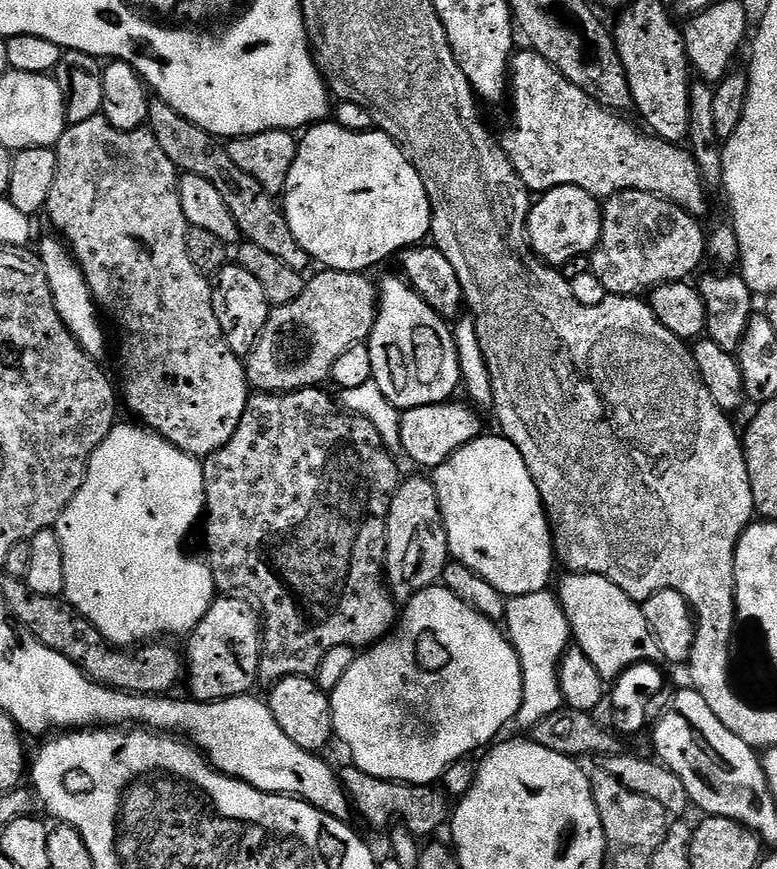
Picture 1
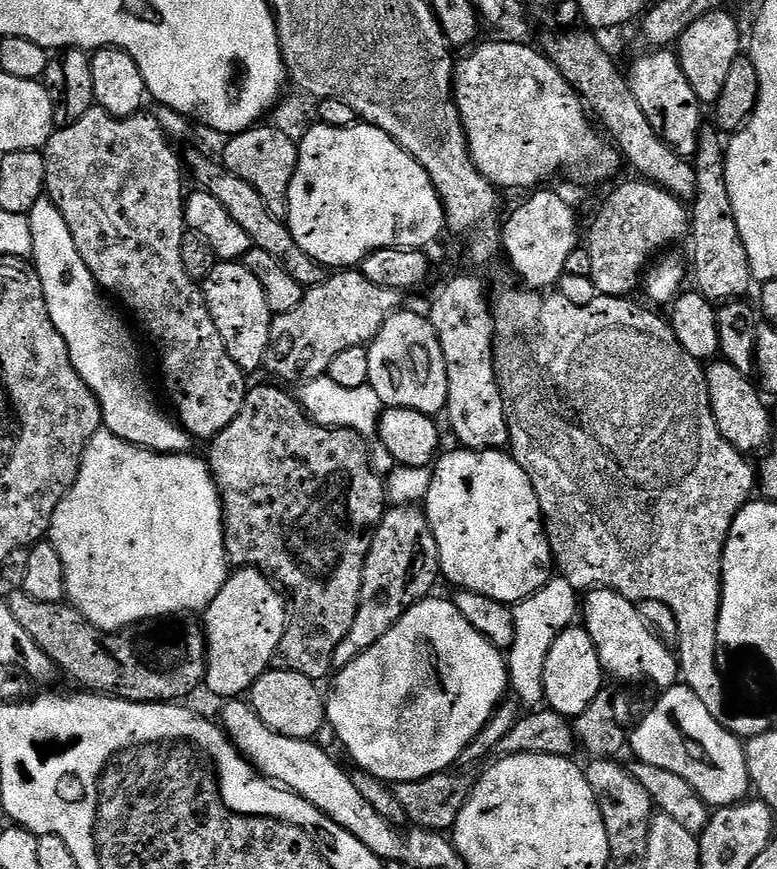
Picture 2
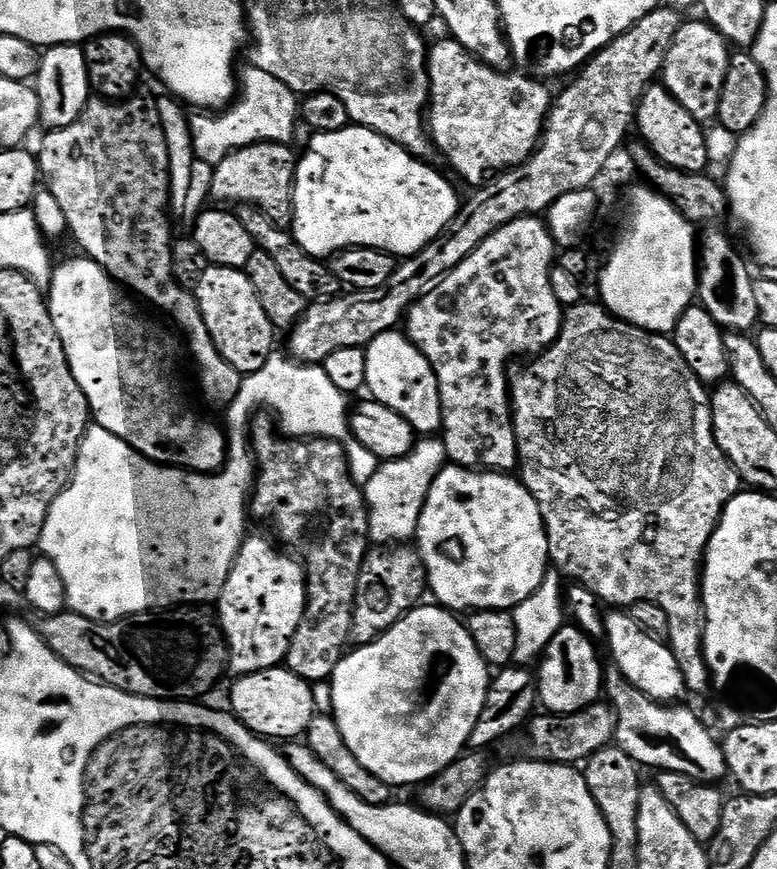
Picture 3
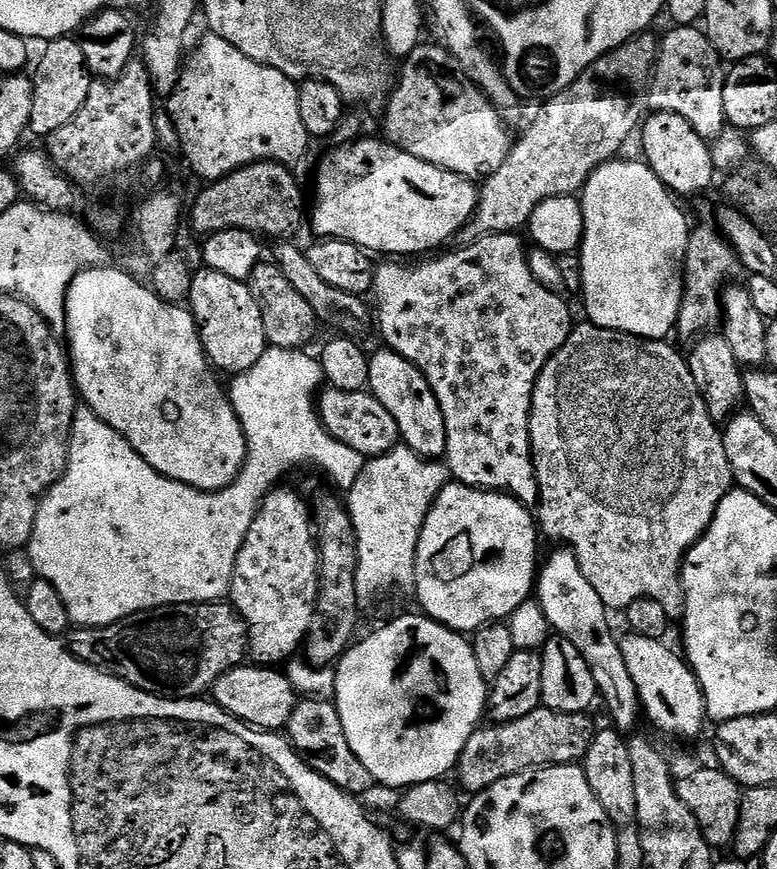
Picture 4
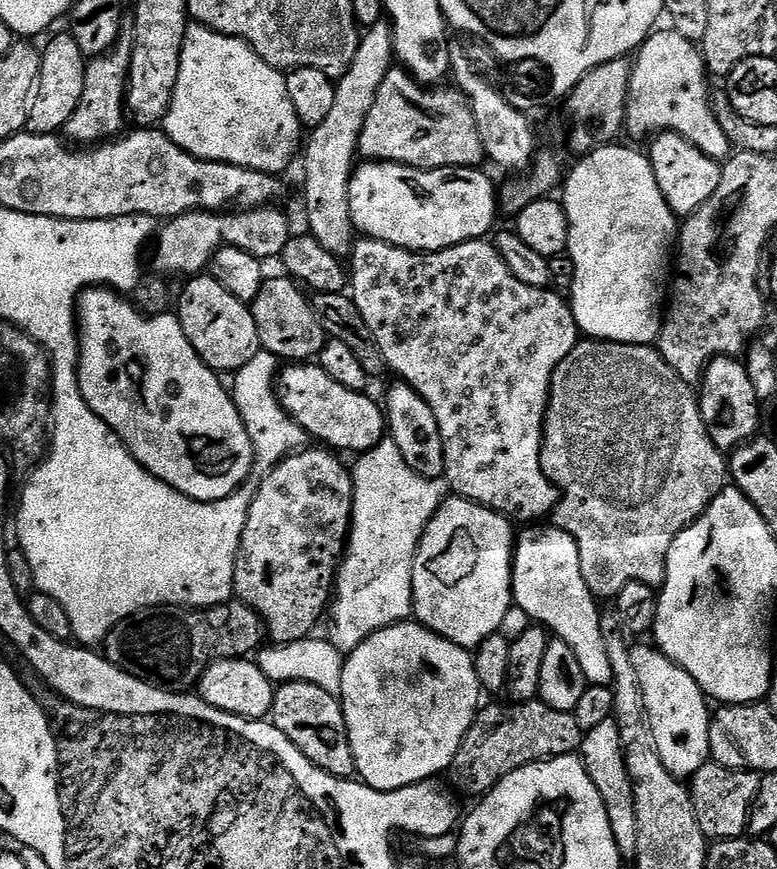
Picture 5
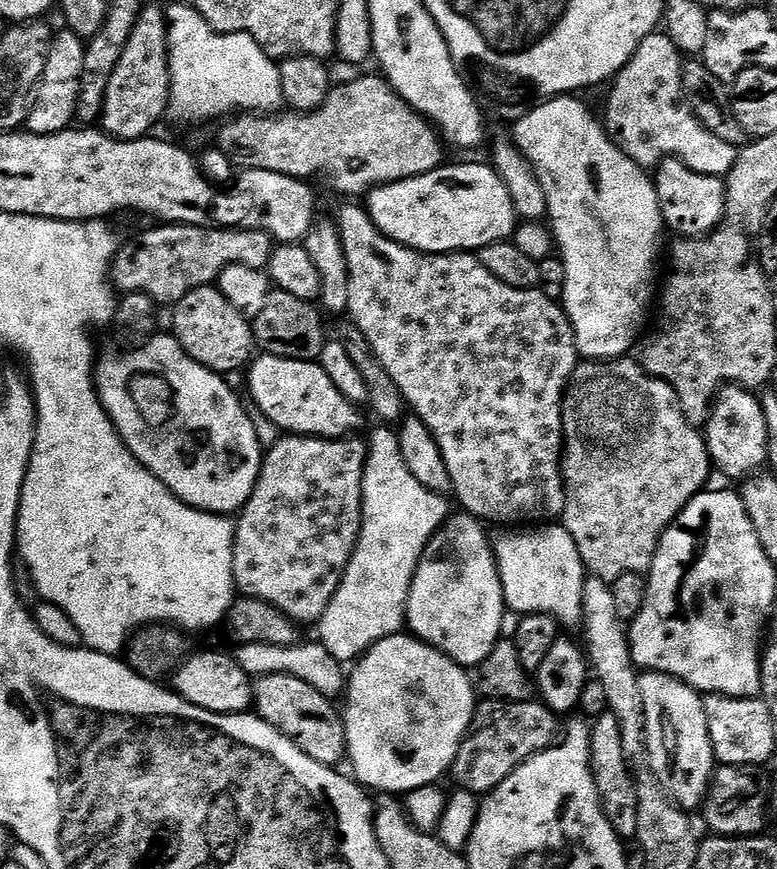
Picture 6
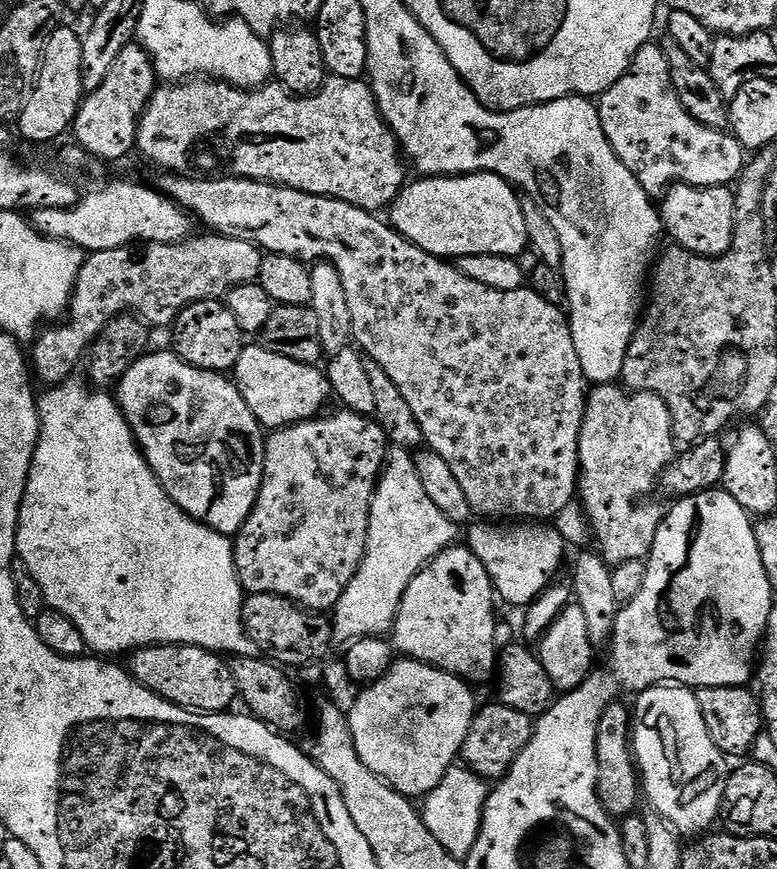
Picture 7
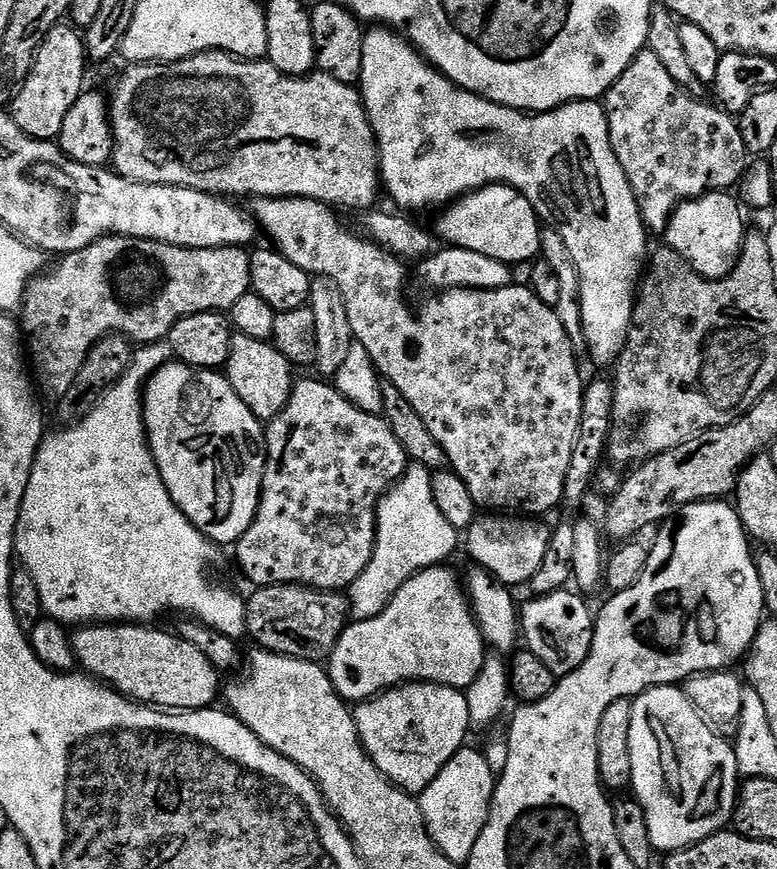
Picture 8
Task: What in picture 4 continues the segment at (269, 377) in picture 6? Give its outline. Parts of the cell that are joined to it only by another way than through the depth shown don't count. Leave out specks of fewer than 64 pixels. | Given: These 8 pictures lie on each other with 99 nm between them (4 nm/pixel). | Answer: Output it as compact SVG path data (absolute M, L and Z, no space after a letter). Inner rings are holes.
M331 386L325 387L318 396L318 411L324 429L331 436L366 458L386 454L401 443L398 422L390 418L390 410L386 410L386 406L382 406L382 402L367 390L343 392Z

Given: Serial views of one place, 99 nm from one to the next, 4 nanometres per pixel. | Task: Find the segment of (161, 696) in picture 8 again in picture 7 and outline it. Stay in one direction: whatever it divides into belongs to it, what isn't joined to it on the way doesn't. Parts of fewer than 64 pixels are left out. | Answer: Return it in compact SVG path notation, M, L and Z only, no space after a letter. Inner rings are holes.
M166 644L155 648L137 648L131 653L130 660L134 680L179 708L190 708L193 712L205 714L224 714L231 709L228 707L232 703L237 703L234 674L223 655L185 644Z

